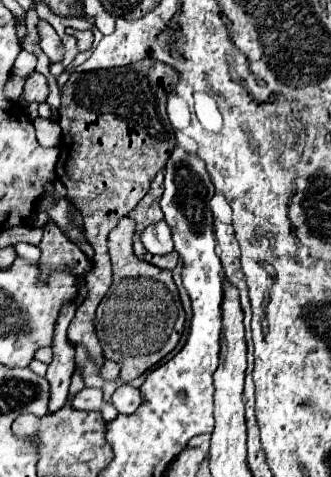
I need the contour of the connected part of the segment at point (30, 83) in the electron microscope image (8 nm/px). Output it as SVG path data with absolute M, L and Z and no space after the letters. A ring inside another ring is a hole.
M33 73L27 81L25 81L25 89L23 89L23 97L27 99L27 103L45 103L49 95L49 83L47 77L41 73Z

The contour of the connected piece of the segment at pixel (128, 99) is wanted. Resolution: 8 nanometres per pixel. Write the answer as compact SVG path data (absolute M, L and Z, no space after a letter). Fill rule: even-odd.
M155 59L137 61L125 67L115 69L103 69L95 73L73 73L69 81L65 83L65 91L61 95L61 107L59 107L59 125L61 125L61 145L59 145L59 161L57 161L57 179L67 187L67 199L75 203L75 207L81 211L85 221L85 241L93 247L93 271L87 275L87 289L89 295L85 303L77 309L77 315L73 317L73 323L69 325L67 337L75 345L85 345L89 355L95 357L99 365L105 363L105 357L101 353L101 345L95 335L95 309L105 297L105 293L111 287L113 273L111 273L111 261L107 253L107 235L109 231L119 223L121 217L125 217L147 193L151 179L157 171L161 171L169 159L169 153L175 149L175 133L171 129L165 105L167 105L167 89L177 81L177 71L167 67L165 63L159 63Z

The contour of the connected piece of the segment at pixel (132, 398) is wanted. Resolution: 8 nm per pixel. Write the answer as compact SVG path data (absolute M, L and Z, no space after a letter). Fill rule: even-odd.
M123 385L119 387L115 393L113 393L113 405L117 407L119 413L123 415L131 415L133 409L137 409L141 405L141 395L139 395L139 389L135 387L129 387L129 385Z

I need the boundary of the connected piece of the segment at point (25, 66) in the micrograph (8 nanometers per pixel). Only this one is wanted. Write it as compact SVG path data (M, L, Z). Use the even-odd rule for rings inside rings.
M23 49L23 51L19 53L15 65L13 65L13 73L19 75L19 77L23 77L23 79L27 79L27 77L35 71L35 65L37 65L37 57L31 55L31 53L27 53L27 51Z

